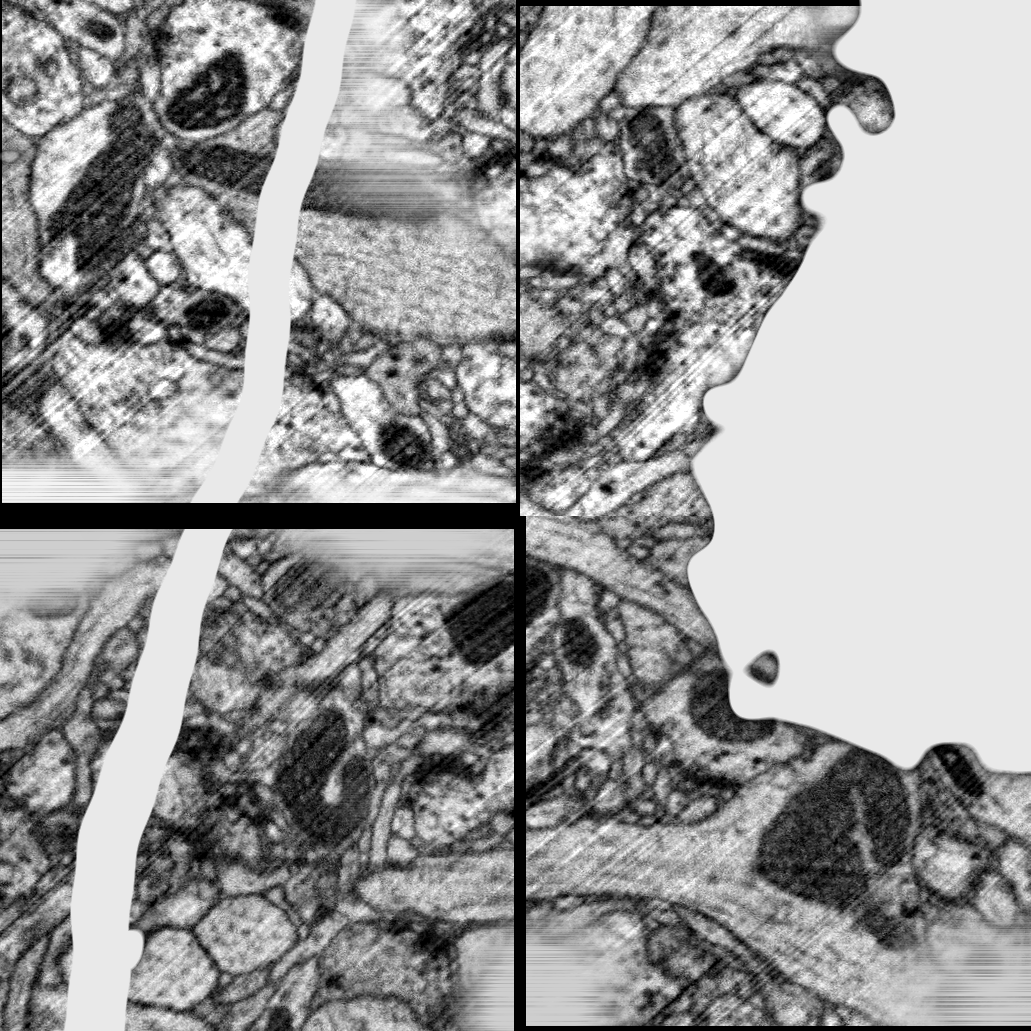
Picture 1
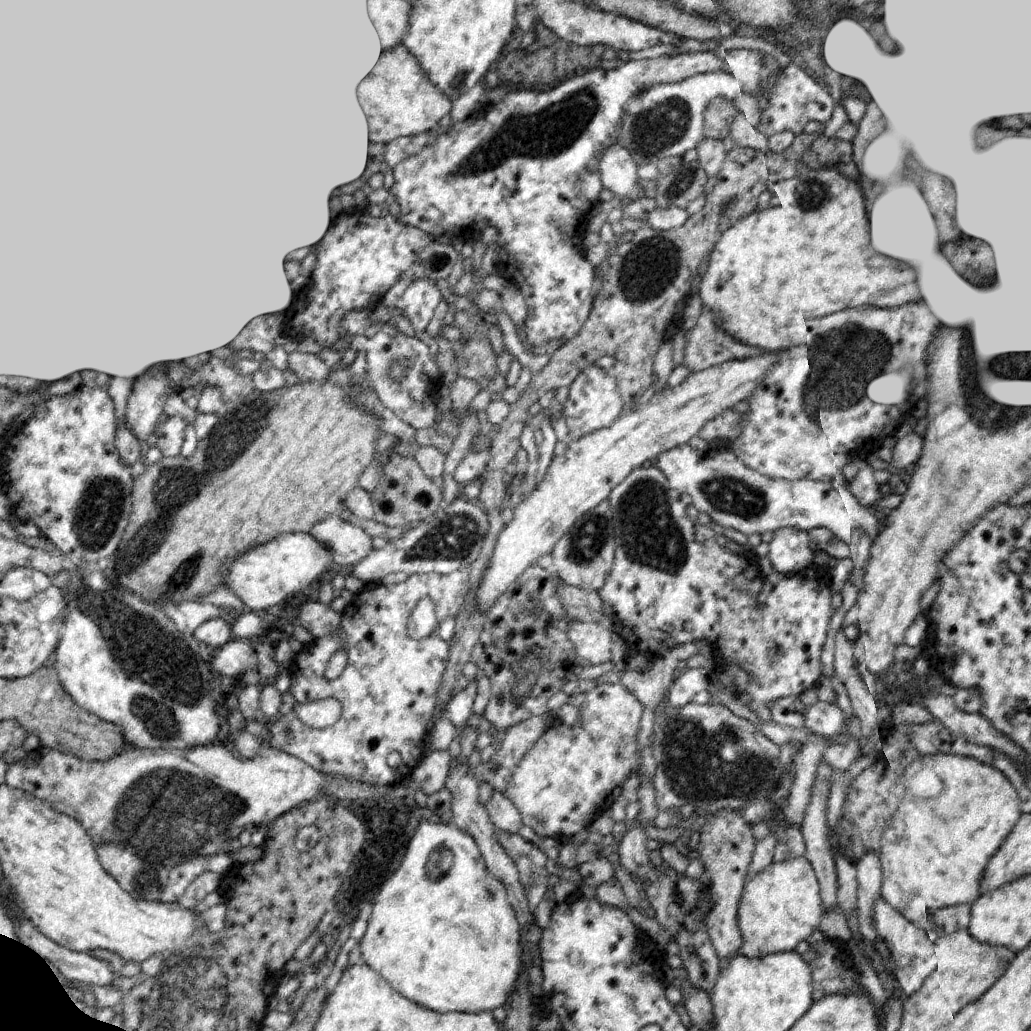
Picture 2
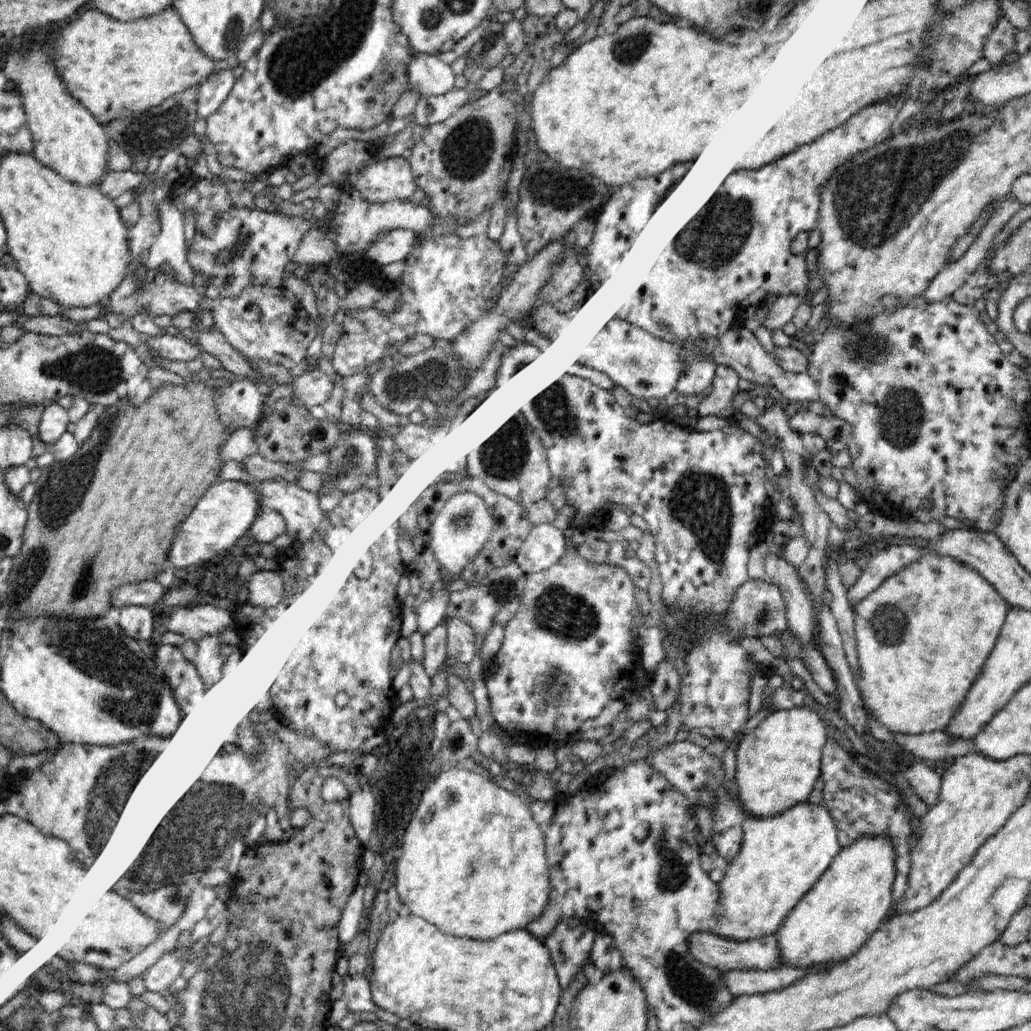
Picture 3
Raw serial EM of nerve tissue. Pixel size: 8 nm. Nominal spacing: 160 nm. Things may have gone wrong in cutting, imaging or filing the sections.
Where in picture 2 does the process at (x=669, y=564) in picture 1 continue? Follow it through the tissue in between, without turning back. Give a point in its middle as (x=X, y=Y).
(x=705, y=345)

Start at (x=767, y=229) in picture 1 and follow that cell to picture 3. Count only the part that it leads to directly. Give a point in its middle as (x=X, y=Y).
(x=116, y=68)

